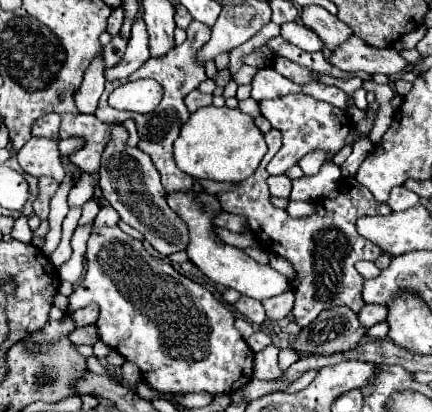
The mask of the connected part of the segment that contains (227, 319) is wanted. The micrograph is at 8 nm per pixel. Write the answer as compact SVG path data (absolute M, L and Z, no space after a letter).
M118 226L92 228L86 250L86 274L70 294L70 306L66 312L96 302L100 306L100 318L96 322L100 340L112 350L120 352L126 360L138 364L142 380L162 394L186 394L186 392L210 392L210 394L234 394L252 380L254 352L234 328L234 312L220 300L216 300L204 286L178 274L170 264L160 258L152 258L140 240L128 236Z

